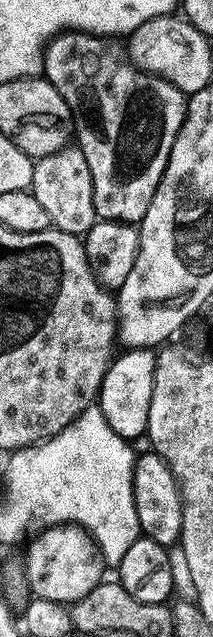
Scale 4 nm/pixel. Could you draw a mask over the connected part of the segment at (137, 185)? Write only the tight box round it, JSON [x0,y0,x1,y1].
[43,30,186,225]

